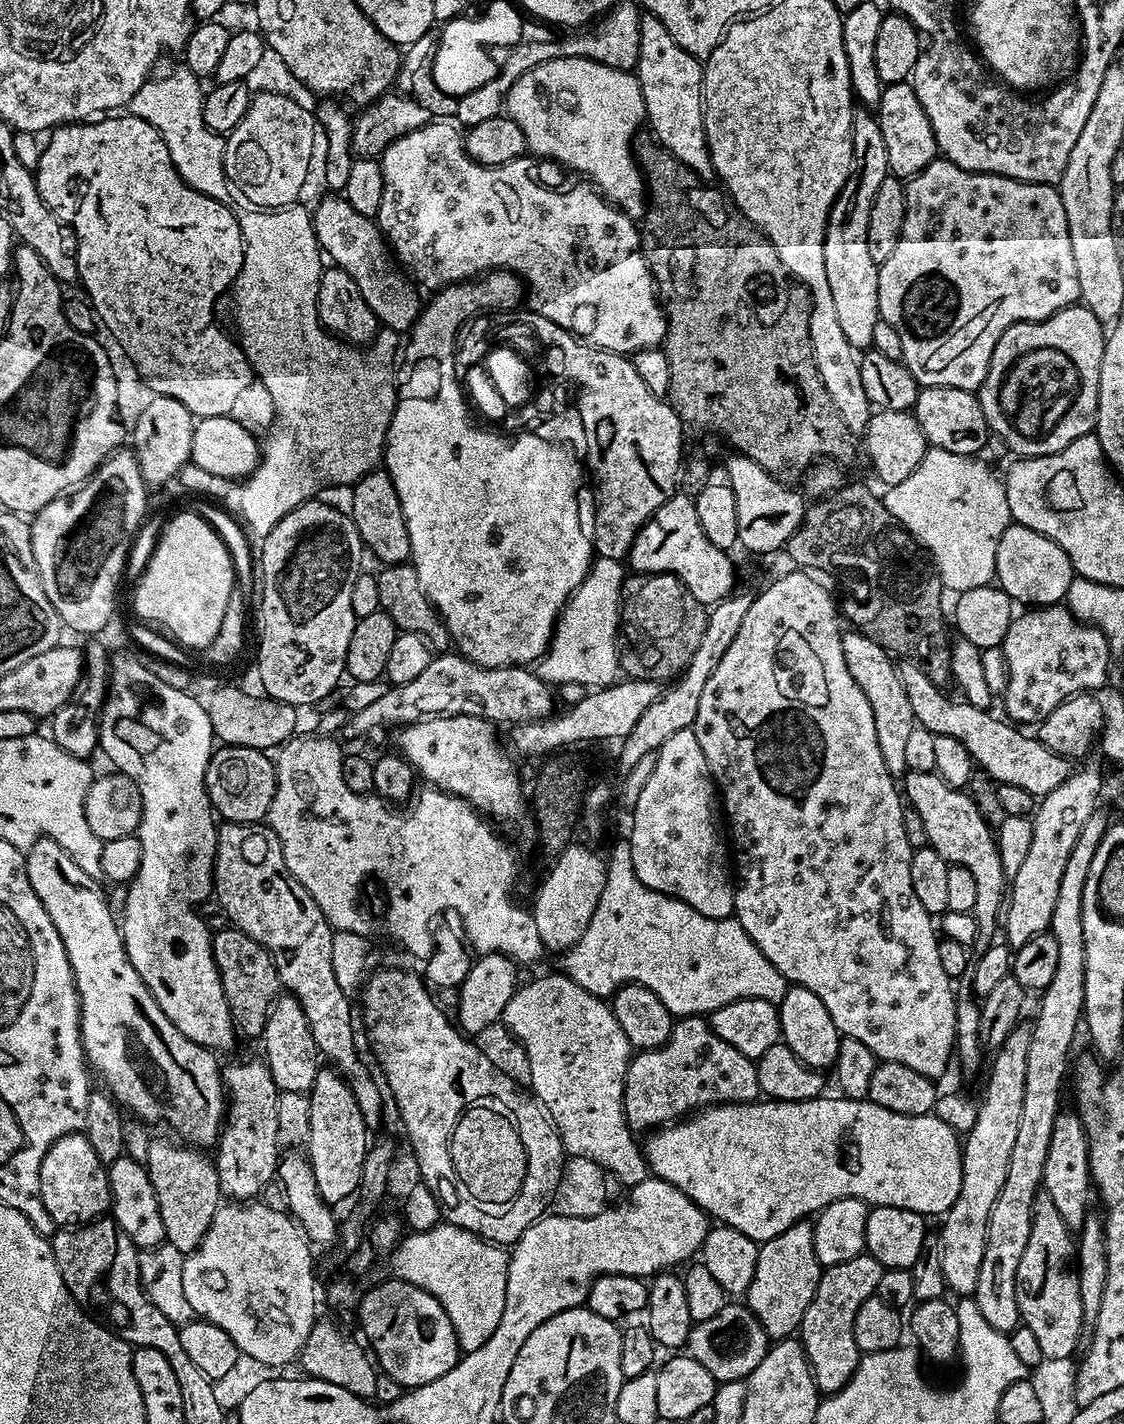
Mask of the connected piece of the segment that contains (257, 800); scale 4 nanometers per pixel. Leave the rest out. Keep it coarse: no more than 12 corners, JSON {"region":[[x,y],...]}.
{"region":[[220,746],[206,766],[212,811],[258,824],[274,802],[267,751]]}

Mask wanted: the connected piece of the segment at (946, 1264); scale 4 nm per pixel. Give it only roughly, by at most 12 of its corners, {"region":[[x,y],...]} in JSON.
{"region":[[1031,1027],[995,1049],[938,1235],[971,1297],[1022,1118]]}

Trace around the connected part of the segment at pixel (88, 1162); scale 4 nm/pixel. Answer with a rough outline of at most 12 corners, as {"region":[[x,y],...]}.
{"region":[[84,1132],[46,1150],[40,1197],[53,1225],[112,1207],[108,1169]]}

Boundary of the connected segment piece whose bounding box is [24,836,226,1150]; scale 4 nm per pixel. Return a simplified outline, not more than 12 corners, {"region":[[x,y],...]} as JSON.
{"region":[[48,836],[30,886],[62,938],[89,1069],[211,1149],[217,1053],[162,1014],[100,889]]}

